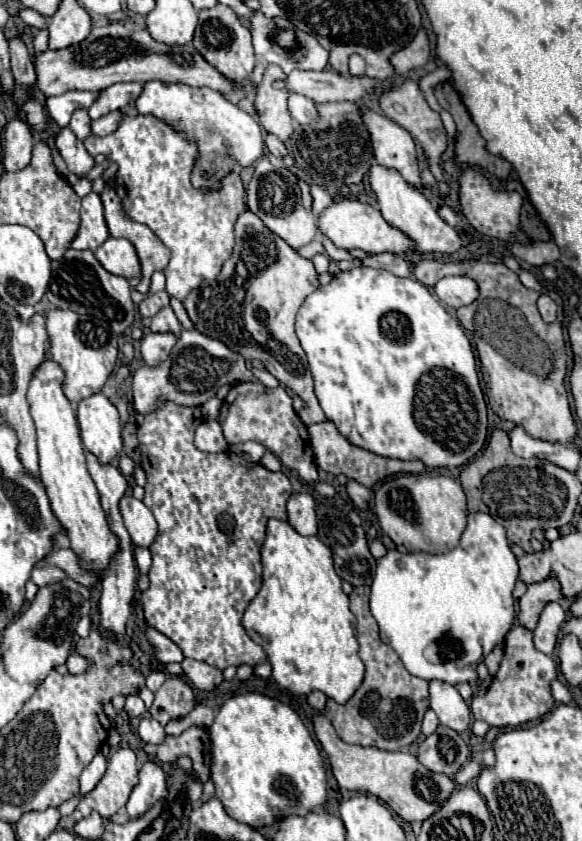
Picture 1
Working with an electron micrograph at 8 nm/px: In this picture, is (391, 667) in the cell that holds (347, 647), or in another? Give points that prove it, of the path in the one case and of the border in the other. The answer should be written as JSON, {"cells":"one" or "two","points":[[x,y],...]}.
{"cells":"two","points":[[328,698],[334,699],[340,704],[347,703],[364,679],[364,663],[359,657],[357,618],[350,610],[348,596]]}

